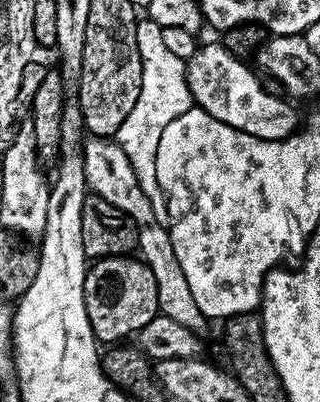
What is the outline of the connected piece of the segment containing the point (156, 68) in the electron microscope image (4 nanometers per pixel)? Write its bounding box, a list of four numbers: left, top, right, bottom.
[113,20,193,223]

